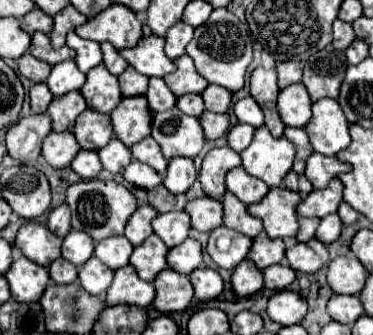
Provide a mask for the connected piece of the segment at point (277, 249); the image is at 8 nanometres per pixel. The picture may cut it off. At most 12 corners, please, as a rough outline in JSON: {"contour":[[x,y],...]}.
{"contour":[[261,231],[247,255],[261,271],[281,263],[283,239]]}

